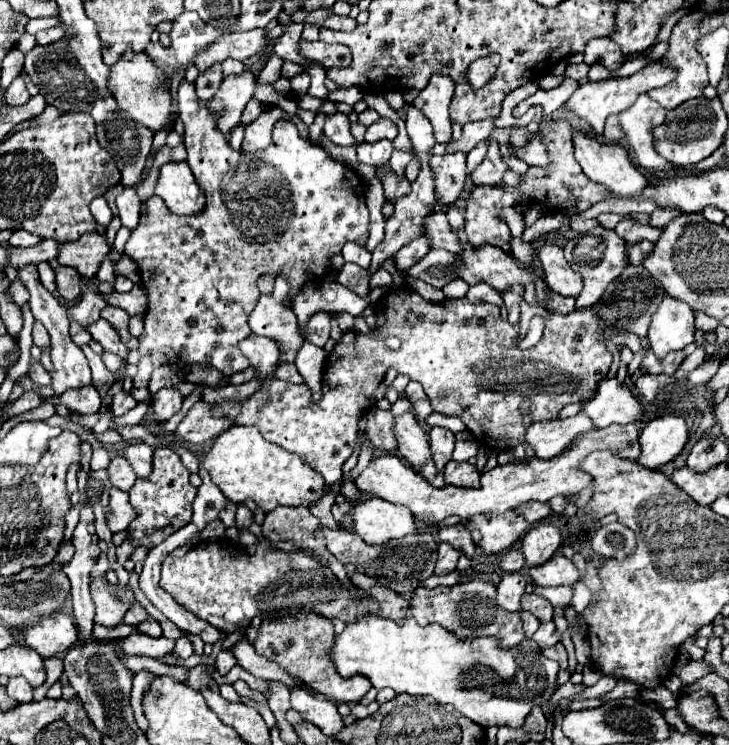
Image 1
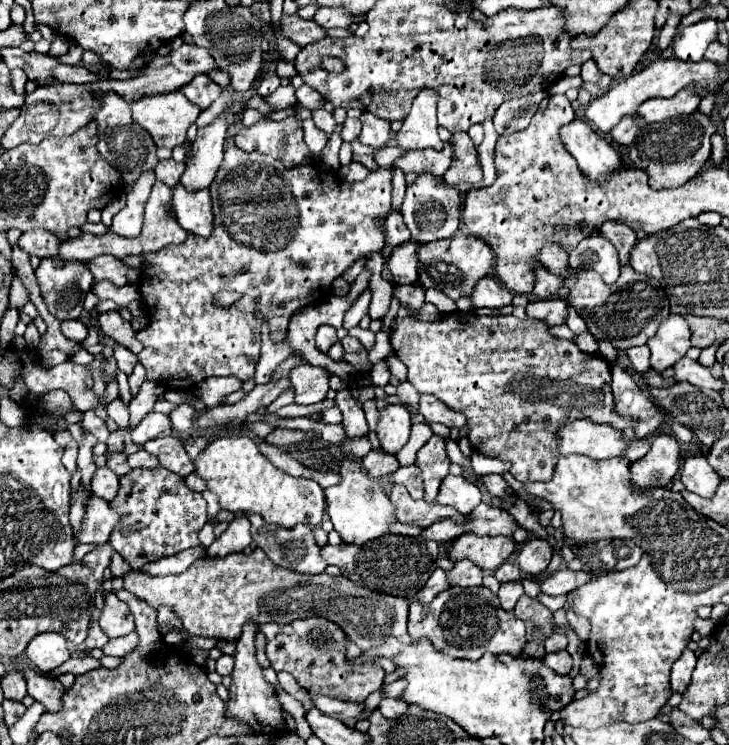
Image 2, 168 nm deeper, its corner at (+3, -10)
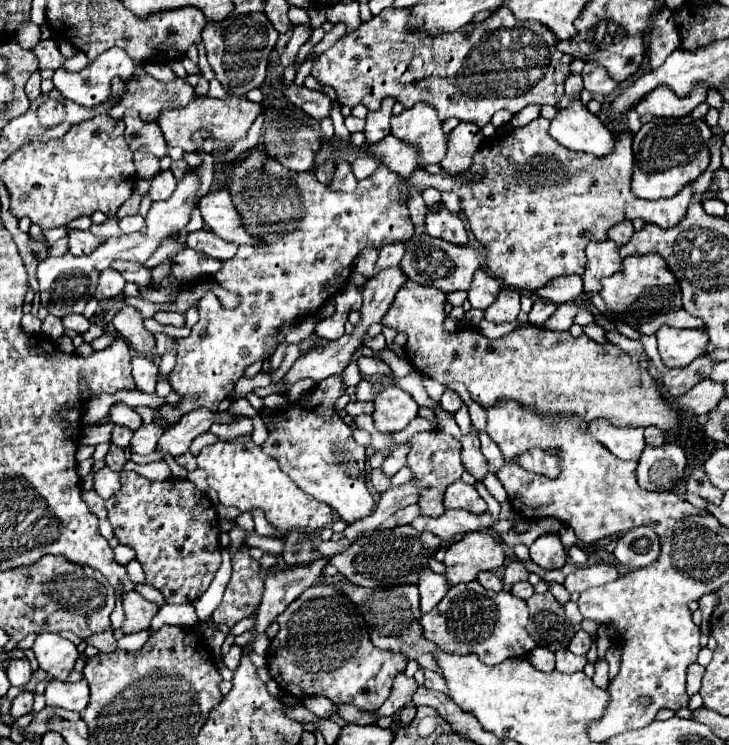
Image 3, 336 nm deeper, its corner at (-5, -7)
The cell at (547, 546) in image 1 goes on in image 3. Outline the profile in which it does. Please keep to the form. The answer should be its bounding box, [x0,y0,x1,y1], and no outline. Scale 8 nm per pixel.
[530,534,566,570]

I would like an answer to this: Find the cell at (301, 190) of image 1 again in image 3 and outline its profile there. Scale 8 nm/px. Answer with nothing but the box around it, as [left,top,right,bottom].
[154,154,414,426]

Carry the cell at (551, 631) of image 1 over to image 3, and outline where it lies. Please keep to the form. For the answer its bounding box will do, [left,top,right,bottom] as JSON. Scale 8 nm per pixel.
[568,630,592,654]

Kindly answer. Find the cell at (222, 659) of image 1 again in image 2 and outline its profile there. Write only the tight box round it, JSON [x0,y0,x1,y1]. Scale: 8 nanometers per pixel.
[216,655,234,675]

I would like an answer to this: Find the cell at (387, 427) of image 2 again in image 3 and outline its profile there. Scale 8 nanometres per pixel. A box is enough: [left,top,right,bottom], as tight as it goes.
[372,384,418,432]

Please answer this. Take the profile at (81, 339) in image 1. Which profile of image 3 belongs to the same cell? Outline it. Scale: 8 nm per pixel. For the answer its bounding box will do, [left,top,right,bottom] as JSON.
[62,314,90,334]

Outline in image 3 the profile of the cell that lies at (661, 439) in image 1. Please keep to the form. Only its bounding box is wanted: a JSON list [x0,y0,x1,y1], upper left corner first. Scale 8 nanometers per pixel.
[636,444,686,492]

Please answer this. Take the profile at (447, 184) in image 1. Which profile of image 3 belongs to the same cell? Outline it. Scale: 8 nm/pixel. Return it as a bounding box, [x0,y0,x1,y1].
[426,206,468,246]

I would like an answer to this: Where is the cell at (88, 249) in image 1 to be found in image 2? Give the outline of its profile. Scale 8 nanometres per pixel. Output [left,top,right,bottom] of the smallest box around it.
[86,255,126,285]

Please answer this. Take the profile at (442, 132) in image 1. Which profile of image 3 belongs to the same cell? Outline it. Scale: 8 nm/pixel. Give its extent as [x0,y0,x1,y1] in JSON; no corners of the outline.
[392,104,446,168]

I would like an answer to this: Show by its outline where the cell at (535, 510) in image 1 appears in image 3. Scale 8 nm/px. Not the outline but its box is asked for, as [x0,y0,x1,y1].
[410,510,494,540]

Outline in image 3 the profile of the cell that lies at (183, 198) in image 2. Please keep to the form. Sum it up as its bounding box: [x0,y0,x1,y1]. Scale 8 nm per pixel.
[200,188,262,246]

